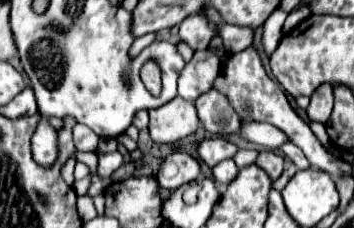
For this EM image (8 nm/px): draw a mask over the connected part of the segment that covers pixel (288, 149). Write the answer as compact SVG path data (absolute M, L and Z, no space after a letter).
M293 143L283 145L283 147L281 147L281 153L283 153L285 157L289 157L289 159L299 167L299 169L309 169L309 167L311 167L309 161L301 157L301 149L299 149L297 145L293 145Z

